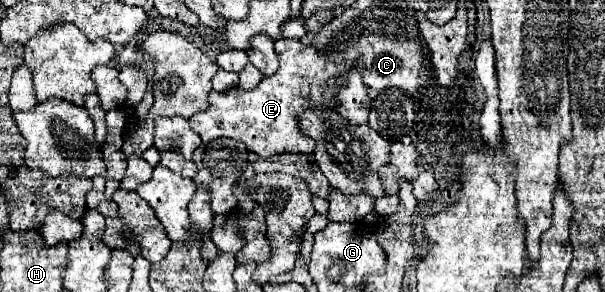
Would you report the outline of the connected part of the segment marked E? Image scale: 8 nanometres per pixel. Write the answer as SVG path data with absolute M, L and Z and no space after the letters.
M280 38L274 46L280 54L280 68L274 76L264 78L254 90L232 88L228 92L210 92L208 110L190 118L190 126L200 134L202 142L226 136L246 144L250 152L264 158L280 152L312 154L314 140L306 138L298 128L298 116L304 110L334 110L356 126L368 122L372 98L356 64L334 62L316 46L302 44L300 38Z

